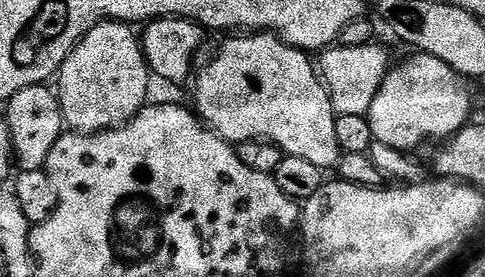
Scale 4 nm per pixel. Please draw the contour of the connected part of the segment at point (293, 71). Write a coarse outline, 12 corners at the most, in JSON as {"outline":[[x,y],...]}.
{"outline":[[229,35],[195,73],[195,112],[230,143],[341,160],[310,54]]}

